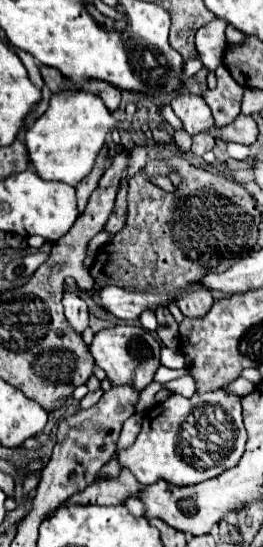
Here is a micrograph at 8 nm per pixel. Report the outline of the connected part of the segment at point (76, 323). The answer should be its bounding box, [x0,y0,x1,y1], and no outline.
[62,291,88,333]

